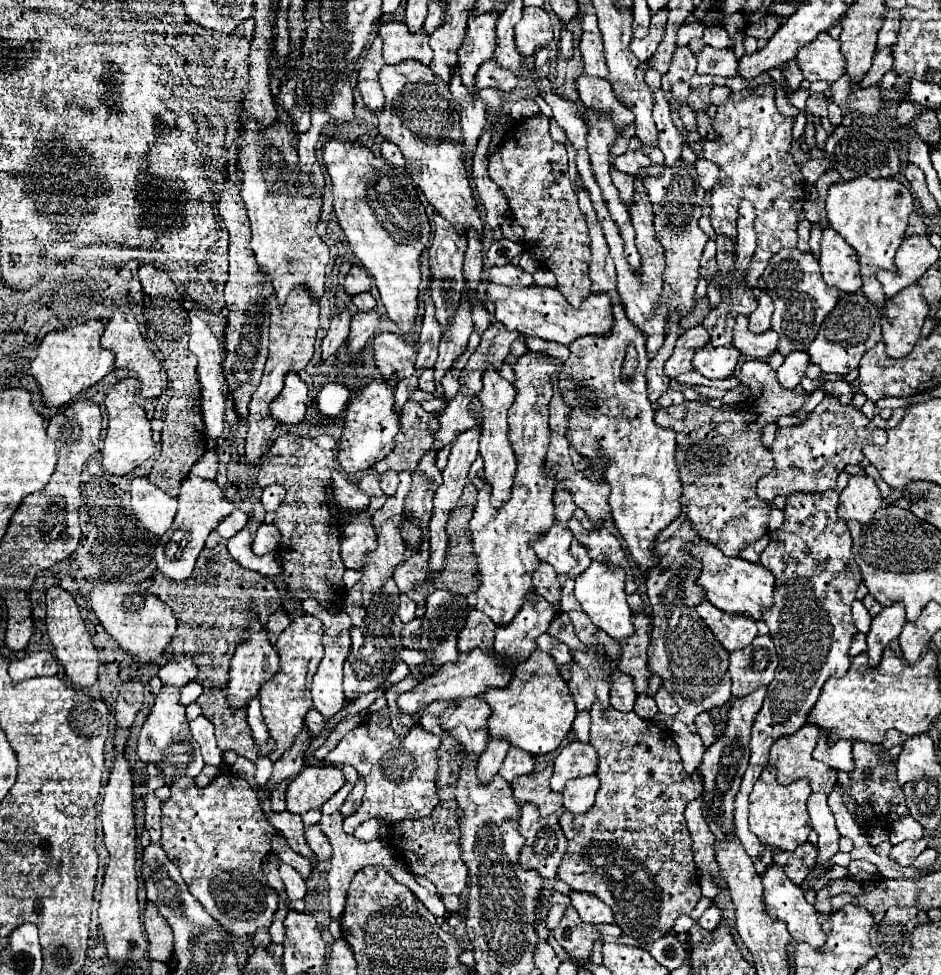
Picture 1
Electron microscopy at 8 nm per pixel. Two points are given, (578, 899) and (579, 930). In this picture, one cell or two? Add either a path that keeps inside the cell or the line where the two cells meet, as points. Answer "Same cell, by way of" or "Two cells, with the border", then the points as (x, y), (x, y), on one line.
Two cells, with the border (572, 905), (577, 910), (578, 916), (581, 917), (581, 919), (585, 921), (585, 923), (590, 923), (593, 925), (616, 924)

